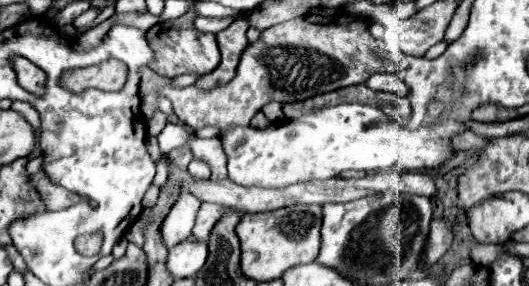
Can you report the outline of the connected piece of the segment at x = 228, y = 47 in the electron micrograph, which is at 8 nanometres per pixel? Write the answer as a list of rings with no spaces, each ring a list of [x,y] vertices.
[[[238,17],[228,29],[220,31],[216,35],[218,45],[220,45],[220,53],[222,53],[220,65],[212,73],[202,76],[202,79],[196,83],[198,87],[212,89],[212,87],[218,87],[218,85],[226,85],[234,77],[240,55],[248,47],[248,39],[246,39],[248,27],[250,27],[248,21],[244,17]]]

